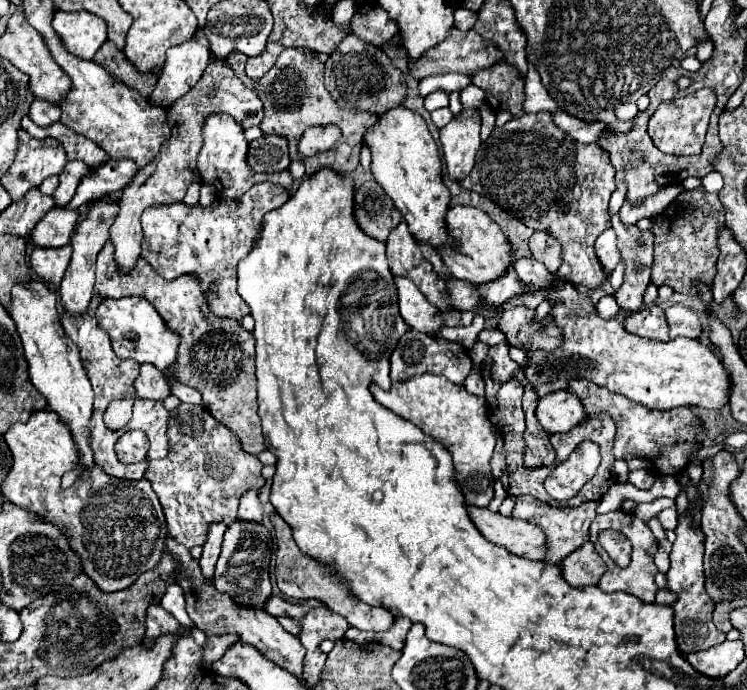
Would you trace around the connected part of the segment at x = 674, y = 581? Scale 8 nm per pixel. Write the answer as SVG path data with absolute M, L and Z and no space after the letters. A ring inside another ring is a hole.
M699 494L699 498L695 502L689 500L689 510L685 514L679 516L677 520L677 528L675 528L675 542L673 542L673 550L671 550L671 568L667 572L667 588L671 592L677 594L677 602L673 604L673 612L675 612L675 634L677 634L677 644L679 650L683 654L689 652L697 652L697 650L705 650L711 648L719 642L725 640L725 634L719 632L713 624L713 608L715 602L705 594L703 588L703 542L705 542L705 534L699 526L695 526L695 510L703 508L703 498Z

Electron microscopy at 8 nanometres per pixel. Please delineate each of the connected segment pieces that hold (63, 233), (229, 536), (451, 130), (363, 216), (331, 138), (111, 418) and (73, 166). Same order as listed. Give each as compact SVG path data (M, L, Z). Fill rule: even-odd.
M53 208L49 214L45 214L33 232L29 234L31 242L41 248L61 248L69 244L75 222L77 222L77 212L75 210L65 210L65 208Z
M235 520L231 526L227 526L227 532L223 536L223 550L217 560L213 576L215 588L219 592L227 592L239 604L263 608L263 602L271 596L271 582L269 582L271 552L273 552L273 536L263 524Z
M473 110L471 116L457 116L447 126L441 128L441 144L447 162L447 176L455 182L465 180L475 164L475 150L481 146L479 138L481 118L479 112Z
M369 180L355 190L353 216L359 228L379 242L385 242L389 232L403 220L393 200L389 200L385 190L375 180Z
M327 124L325 128L313 126L301 134L301 140L297 142L297 150L303 158L309 158L333 148L333 144L339 140L341 140L341 130L335 124Z
M132 398L111 402L107 406L107 410L105 410L105 424L107 424L107 428L119 430L119 428L123 428L125 424L128 424L132 417L133 402Z
M77 160L75 162L67 162L65 170L59 174L59 188L53 194L57 206L65 206L73 198L73 194L77 190L77 184L85 176L89 176L89 172L91 172L91 168L85 162L77 162Z

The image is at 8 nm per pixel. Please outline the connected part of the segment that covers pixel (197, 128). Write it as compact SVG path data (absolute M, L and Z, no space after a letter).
M213 60L207 66L205 74L201 76L201 80L197 82L197 86L193 90L189 90L185 96L181 96L181 100L177 100L169 112L167 112L167 122L171 126L171 138L163 144L161 152L155 156L155 160L151 164L147 164L145 168L141 168L137 172L137 176L133 178L133 182L129 186L125 186L125 190L121 192L119 198L119 214L109 230L109 240L115 246L115 264L119 268L119 272L131 272L139 260L141 254L141 224L139 224L139 216L147 206L153 204L173 204L173 202L181 202L185 196L185 190L191 182L201 182L201 176L197 172L197 152L201 150L201 126L205 122L207 116L217 114L217 112L225 112L231 114L243 128L249 126L257 126L261 122L261 114L263 114L263 104L259 100L259 96L247 88L235 74L231 68L225 66L223 60Z

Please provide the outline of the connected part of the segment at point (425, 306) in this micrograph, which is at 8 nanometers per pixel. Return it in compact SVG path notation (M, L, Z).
M395 276L395 286L399 294L399 310L409 328L425 334L435 334L443 326L441 312L427 302L421 290L403 276Z

